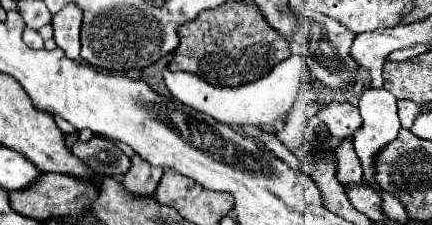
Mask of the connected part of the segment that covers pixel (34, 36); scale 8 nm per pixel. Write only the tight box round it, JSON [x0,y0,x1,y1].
[22,27,44,49]

